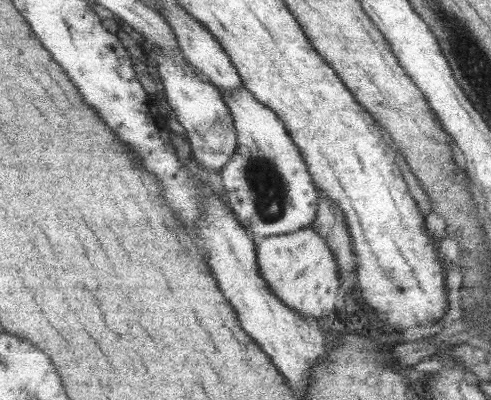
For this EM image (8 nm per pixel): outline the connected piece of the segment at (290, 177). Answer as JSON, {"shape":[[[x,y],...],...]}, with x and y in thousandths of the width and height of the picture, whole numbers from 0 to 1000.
{"shape":[[[499,218],[452,228],[485,325],[485,373],[448,433],[466,518],[513,585],[534,593],[603,583],[642,560],[656,488],[613,370],[564,280],[530,258]]]}

